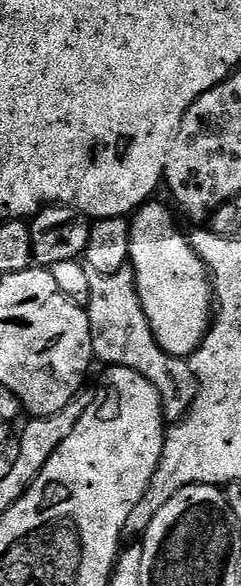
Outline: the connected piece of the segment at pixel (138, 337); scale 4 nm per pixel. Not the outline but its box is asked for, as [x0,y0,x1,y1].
[84,268,198,423]

